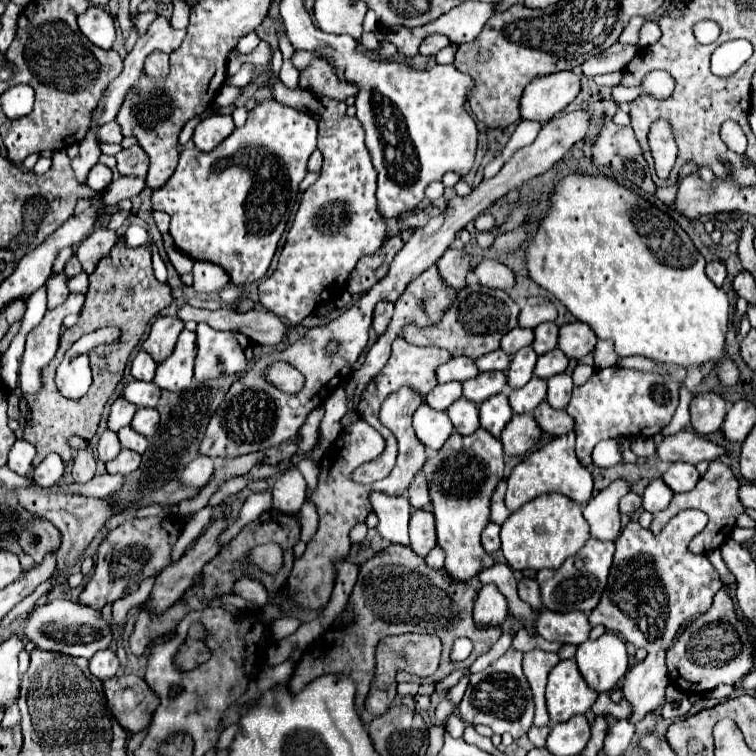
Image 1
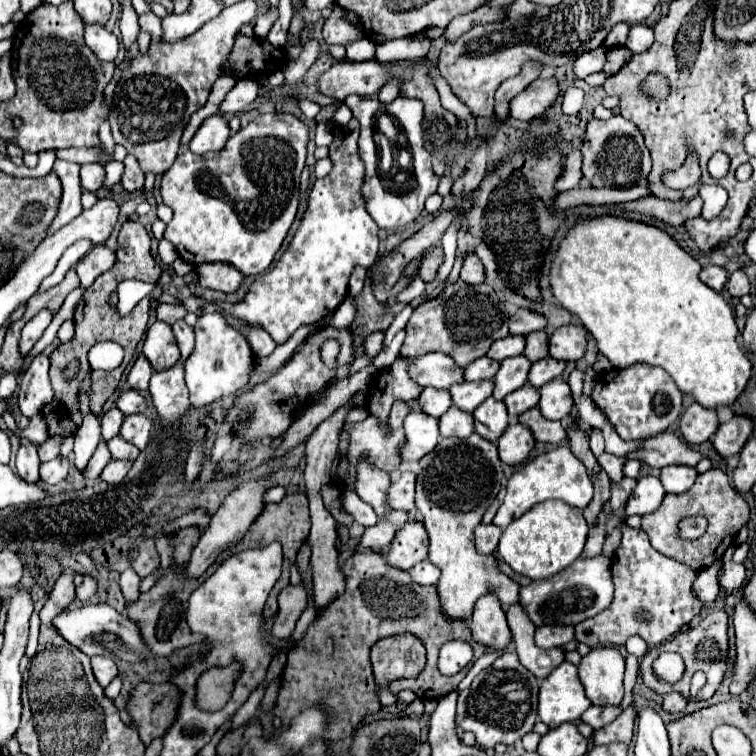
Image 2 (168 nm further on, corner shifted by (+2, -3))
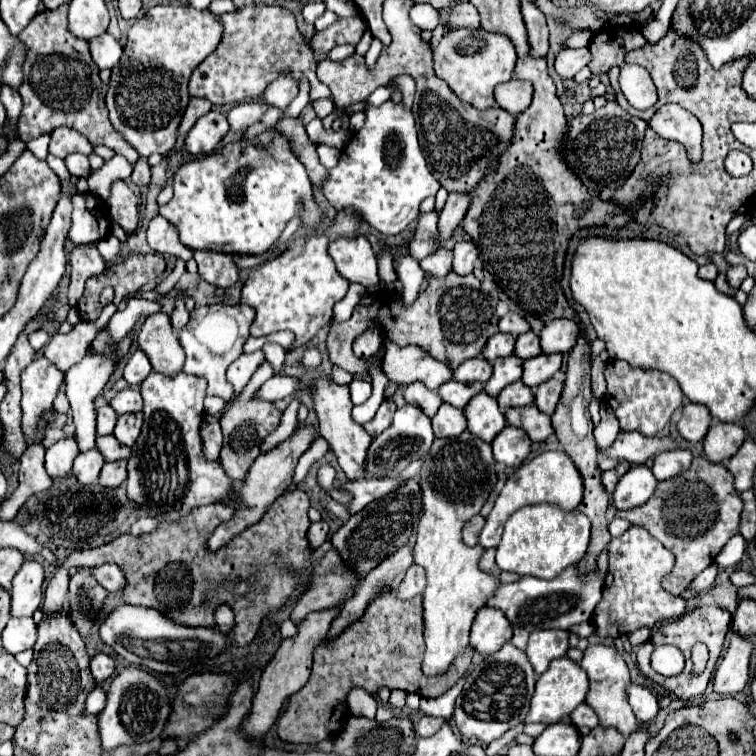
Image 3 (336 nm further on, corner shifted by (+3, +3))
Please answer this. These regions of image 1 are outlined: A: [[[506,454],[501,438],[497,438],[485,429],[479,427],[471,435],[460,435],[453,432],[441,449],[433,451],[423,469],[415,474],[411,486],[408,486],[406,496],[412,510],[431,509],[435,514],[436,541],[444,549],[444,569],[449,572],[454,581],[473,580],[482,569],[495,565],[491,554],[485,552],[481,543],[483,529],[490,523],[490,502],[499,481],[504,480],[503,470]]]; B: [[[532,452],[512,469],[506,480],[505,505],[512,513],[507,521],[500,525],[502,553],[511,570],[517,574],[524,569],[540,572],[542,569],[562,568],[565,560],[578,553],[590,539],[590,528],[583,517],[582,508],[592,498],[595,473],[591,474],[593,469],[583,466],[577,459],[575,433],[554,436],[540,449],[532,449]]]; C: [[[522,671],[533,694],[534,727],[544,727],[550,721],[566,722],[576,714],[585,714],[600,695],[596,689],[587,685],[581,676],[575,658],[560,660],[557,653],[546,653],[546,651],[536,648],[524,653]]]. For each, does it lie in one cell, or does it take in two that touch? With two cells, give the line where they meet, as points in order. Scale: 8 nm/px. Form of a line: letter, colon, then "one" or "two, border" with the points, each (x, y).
A: two, border (422, 470), (430, 494), (431, 508)
B: two, border (582, 505), (560, 492), (551, 491), (542, 492), (534, 496), (512, 512)
C: two, border (559, 659), (548, 672), (545, 686), (546, 711), (551, 720)

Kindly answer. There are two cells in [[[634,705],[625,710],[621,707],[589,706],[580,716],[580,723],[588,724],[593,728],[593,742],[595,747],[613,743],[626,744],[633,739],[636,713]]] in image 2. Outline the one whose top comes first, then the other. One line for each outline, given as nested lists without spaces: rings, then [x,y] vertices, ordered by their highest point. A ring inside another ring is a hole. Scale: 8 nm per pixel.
[[[632,704],[625,710],[623,709],[611,724],[594,731],[593,742],[595,747],[613,743],[622,743],[626,744],[626,747],[629,746],[633,739],[634,723],[636,722],[634,707]]]
[[[589,706],[584,714],[580,716],[580,723],[588,724],[593,728],[593,731],[599,730],[607,724],[611,724],[619,713],[621,707],[607,707],[607,706]]]

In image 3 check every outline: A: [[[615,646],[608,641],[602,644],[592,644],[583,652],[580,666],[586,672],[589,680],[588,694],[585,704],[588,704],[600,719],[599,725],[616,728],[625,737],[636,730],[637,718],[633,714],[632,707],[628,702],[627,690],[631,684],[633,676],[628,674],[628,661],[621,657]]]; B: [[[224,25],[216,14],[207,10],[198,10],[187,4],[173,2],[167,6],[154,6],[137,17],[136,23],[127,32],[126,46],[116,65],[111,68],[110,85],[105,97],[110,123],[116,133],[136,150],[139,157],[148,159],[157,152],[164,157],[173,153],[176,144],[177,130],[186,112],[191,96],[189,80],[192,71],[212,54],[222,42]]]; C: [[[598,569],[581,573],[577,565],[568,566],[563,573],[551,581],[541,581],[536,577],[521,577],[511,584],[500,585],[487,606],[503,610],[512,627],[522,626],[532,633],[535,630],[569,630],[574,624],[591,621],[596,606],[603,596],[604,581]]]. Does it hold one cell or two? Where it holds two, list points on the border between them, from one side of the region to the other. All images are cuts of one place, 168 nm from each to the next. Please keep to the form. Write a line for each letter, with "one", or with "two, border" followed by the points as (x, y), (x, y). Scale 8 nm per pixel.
A: one
B: one
C: one

